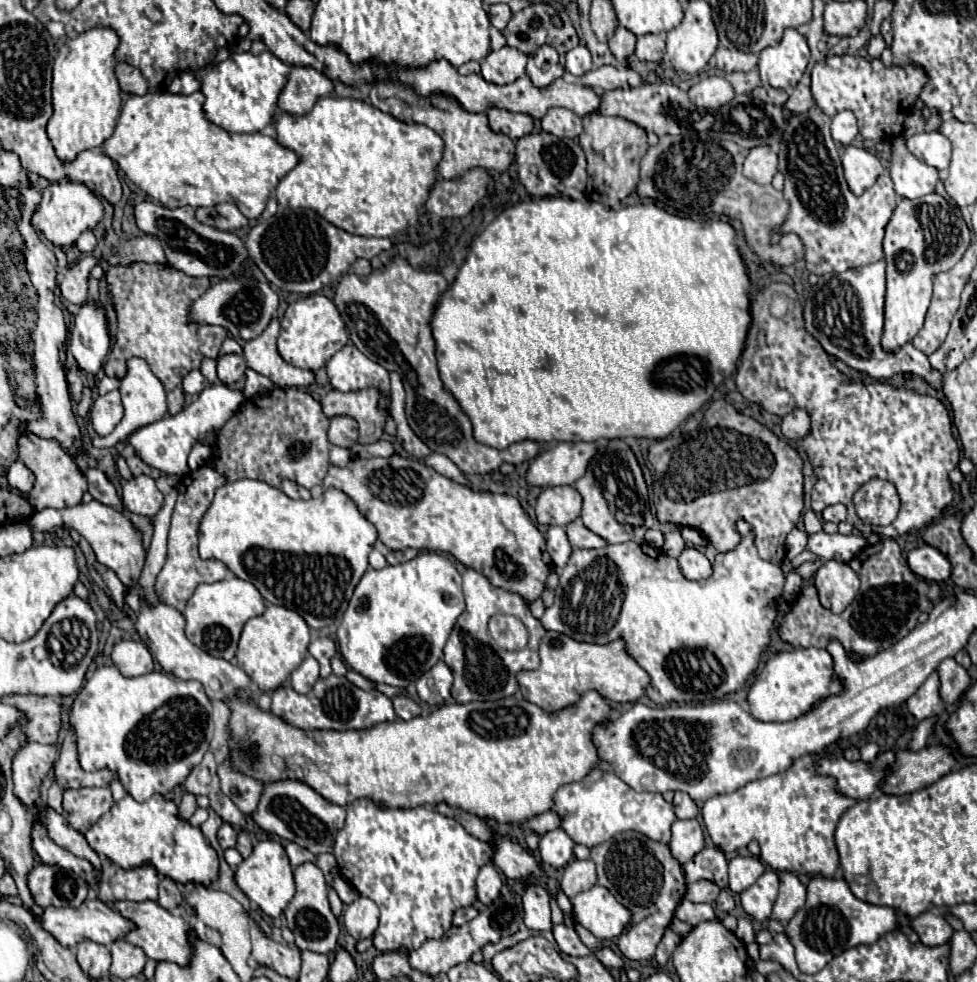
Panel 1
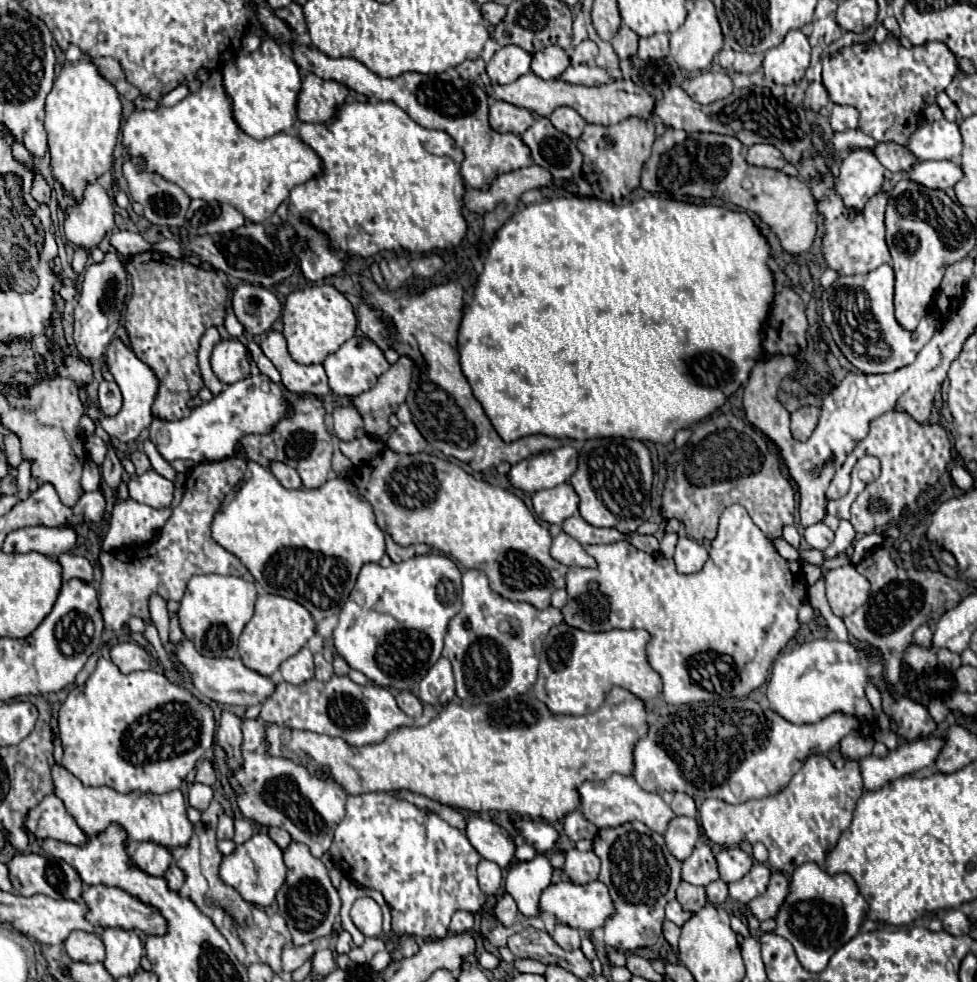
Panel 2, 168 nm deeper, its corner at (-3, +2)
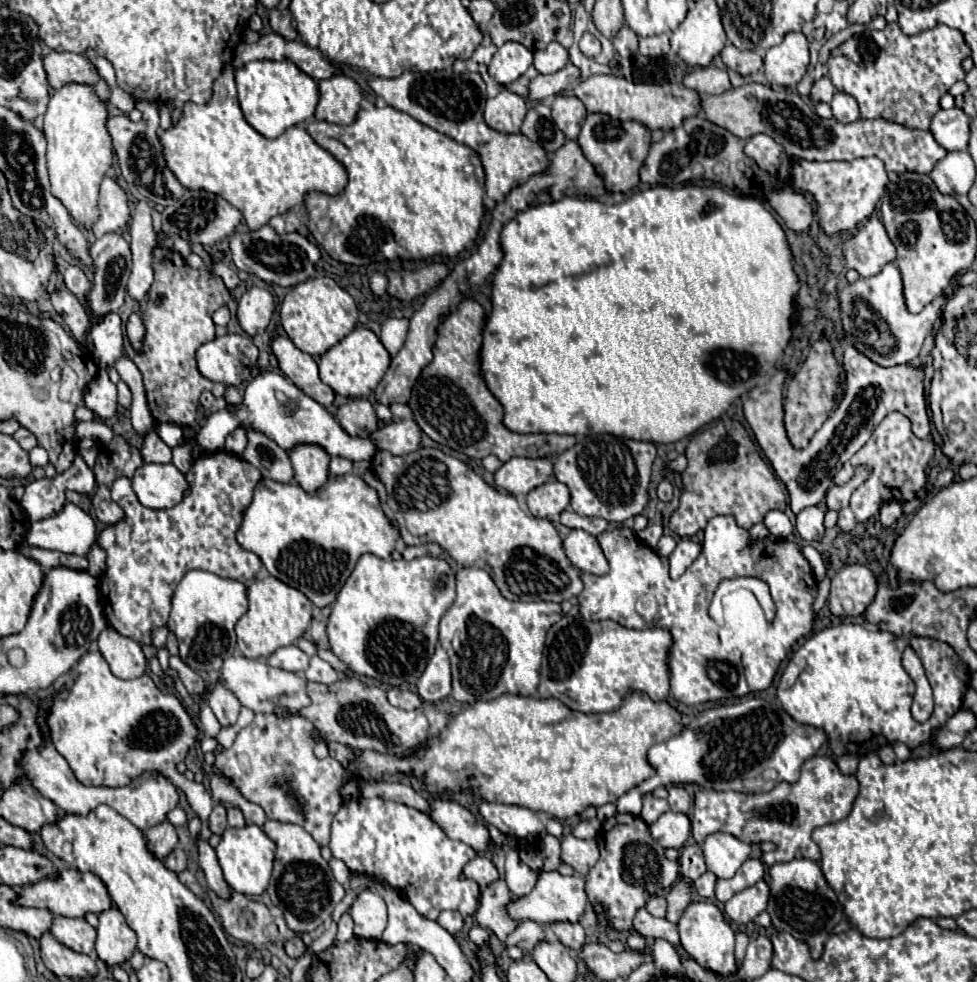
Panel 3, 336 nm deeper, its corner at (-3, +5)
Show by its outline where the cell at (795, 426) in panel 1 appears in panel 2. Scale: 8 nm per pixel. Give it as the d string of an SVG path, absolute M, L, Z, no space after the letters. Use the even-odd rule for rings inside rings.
M802 406L792 412L792 436L798 442L806 442L818 424L820 408L818 406Z

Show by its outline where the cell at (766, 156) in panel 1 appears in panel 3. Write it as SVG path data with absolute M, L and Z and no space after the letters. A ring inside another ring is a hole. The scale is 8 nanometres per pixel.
M754 135L746 141L744 153L752 157L764 171L776 175L780 167L780 157L782 157L782 147L768 135Z

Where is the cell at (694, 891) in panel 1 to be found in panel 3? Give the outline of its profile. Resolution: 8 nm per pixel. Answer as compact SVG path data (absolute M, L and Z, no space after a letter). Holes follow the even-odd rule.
M678 877L676 885L666 895L666 901L668 901L666 919L676 923L680 919L680 915L684 913L684 909L692 903L692 883L688 883L686 877Z

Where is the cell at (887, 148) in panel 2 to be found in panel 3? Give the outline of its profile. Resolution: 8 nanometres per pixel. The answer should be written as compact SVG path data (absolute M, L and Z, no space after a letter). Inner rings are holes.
M748 83L738 89L728 89L724 95L702 97L700 107L702 107L702 115L710 123L728 129L732 135L740 139L748 139L758 133L770 135L776 143L784 147L784 151L792 159L850 161L856 157L876 155L878 159L884 161L886 171L930 173L934 163L948 153L934 141L934 137L930 137L930 131L906 129L902 125L894 125L882 119L874 119L874 121L858 119L850 125L842 125L834 119L820 119L812 111L812 107L806 101L802 101L800 95L784 89L774 91L772 87L760 83Z

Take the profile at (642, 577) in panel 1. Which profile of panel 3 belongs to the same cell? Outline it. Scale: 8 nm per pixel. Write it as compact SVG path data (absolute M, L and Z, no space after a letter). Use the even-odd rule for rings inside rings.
M718 515L704 529L700 557L678 579L670 577L668 559L660 557L648 545L642 545L626 525L614 527L596 539L610 563L610 571L606 575L580 575L584 583L584 589L578 595L580 615L586 621L612 619L624 627L642 629L644 619L636 613L636 601L646 593L656 595L660 609L646 625L662 627L672 633L672 647L668 651L670 693L684 705L718 701L722 697L742 697L750 691L768 689L790 647L812 629L812 603L818 587L800 545L790 539L752 539L732 515ZM736 577L760 577L768 583L776 603L772 621L766 621L760 603L752 599L752 591L742 591L740 597L728 599L724 625L718 625L708 615L712 595L720 581Z

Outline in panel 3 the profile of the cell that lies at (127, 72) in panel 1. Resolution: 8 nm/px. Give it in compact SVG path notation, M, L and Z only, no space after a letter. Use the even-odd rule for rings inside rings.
M52 51L48 57L44 57L44 69L48 73L48 81L52 89L60 89L66 81L76 81L90 85L94 93L98 93L102 99L110 99L112 89L84 55Z

